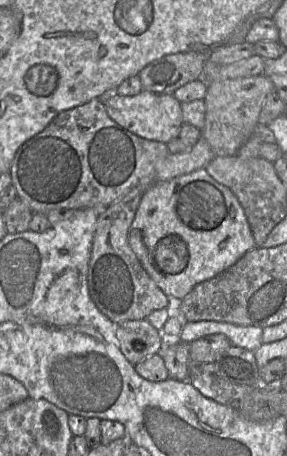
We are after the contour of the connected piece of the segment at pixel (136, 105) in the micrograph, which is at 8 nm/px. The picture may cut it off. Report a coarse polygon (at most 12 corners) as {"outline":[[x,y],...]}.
{"outline":[[112,92],[104,105],[131,133],[167,144],[183,124],[173,95]]}

